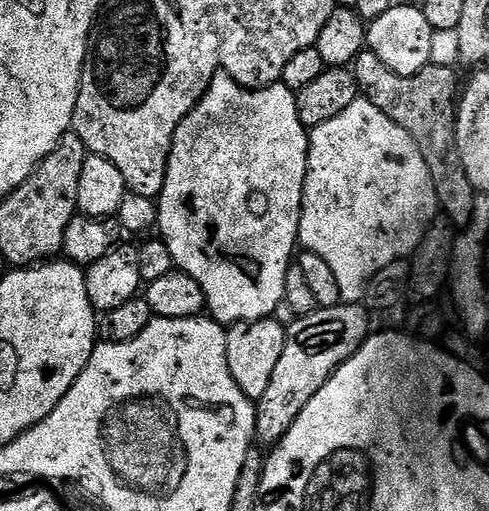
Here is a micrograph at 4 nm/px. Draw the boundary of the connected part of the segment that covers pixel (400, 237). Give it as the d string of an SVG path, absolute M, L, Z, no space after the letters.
M355 98L353 104L333 116L333 120L325 120L325 124L310 131L297 242L303 250L321 256L321 260L329 264L344 303L362 303L369 280L373 280L385 264L410 257L438 214L436 186L420 149L401 124L393 124L393 120L389 120L381 108L369 104L367 98Z

